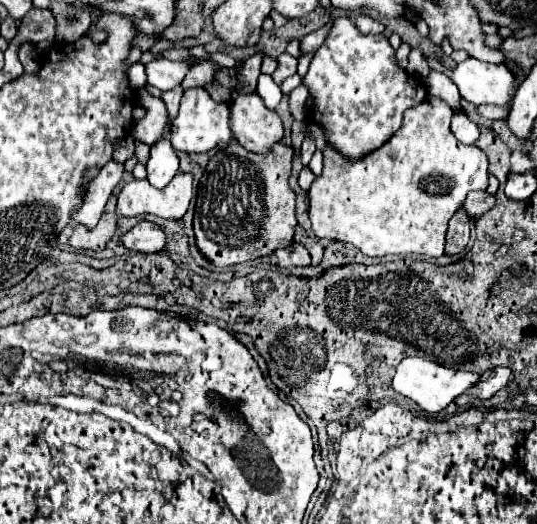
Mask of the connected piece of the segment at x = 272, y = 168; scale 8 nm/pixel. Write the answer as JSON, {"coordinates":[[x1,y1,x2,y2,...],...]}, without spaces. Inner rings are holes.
{"coordinates":[[236,141,218,151,206,165,198,185,194,235,198,251,214,265,228,267,272,255,294,241,296,195,288,185,292,149,276,143,266,155,250,153]]}

